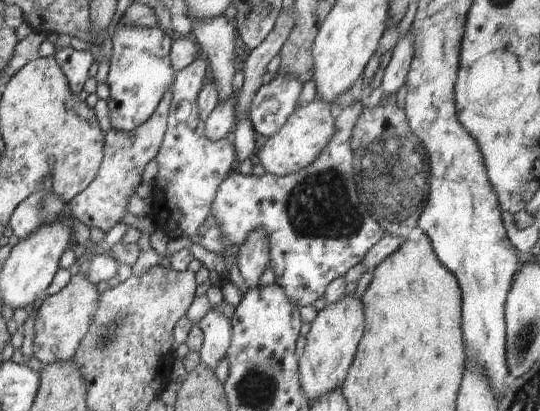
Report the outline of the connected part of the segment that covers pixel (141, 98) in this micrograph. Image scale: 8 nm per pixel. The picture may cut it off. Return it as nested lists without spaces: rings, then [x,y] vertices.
[[[118,22],[112,37],[112,55],[109,58],[110,66],[107,84],[110,95],[107,97],[111,127],[116,131],[132,132],[141,123],[148,121],[152,112],[158,107],[164,92],[170,89],[175,69],[172,67],[169,55],[171,52],[172,38],[156,26],[149,28],[136,27],[136,25]]]

